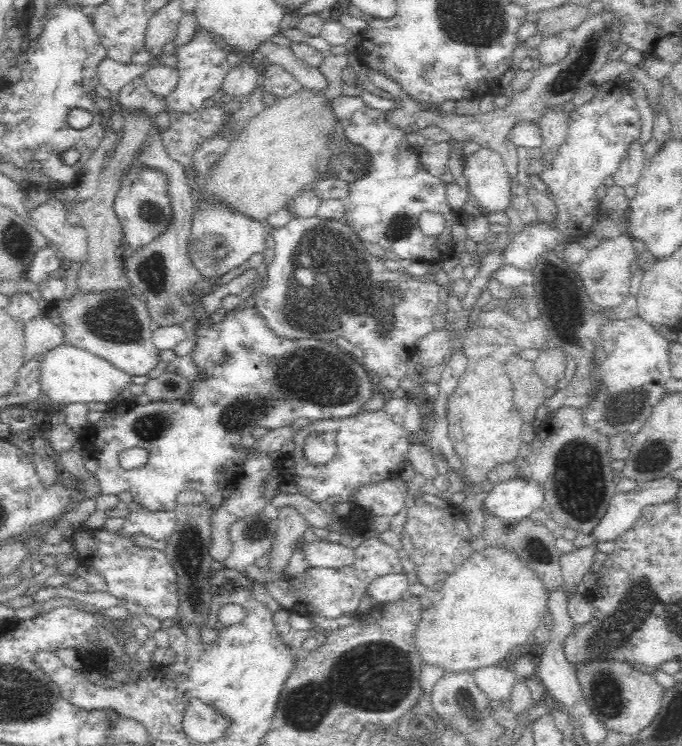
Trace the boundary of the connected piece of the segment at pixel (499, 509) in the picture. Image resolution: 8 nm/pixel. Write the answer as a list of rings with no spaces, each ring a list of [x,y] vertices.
[[[512,479],[500,482],[482,503],[483,512],[492,518],[511,524],[530,516],[544,502],[542,492],[536,483]]]

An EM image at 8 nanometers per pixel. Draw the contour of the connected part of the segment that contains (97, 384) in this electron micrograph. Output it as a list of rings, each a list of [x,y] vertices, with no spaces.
[[[64,344],[50,350],[44,358],[40,381],[44,402],[66,406],[70,404],[86,406],[87,403],[97,402],[106,405],[116,398],[131,397],[129,388],[133,383],[133,376],[88,350]]]

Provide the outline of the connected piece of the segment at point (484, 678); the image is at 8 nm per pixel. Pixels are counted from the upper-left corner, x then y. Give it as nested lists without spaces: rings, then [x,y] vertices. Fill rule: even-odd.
[[[511,666],[484,668],[472,674],[476,683],[488,697],[494,701],[510,702],[512,689],[517,683],[516,675]]]

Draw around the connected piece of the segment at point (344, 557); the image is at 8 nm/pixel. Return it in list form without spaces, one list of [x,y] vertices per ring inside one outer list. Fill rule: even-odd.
[[[316,539],[306,546],[304,552],[310,567],[342,568],[354,562],[355,544],[350,540],[333,544]]]

